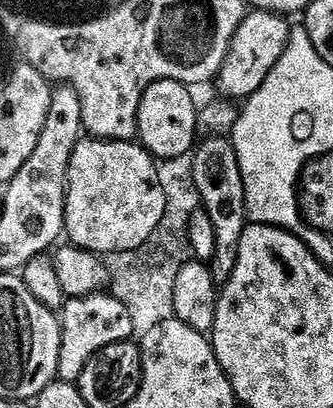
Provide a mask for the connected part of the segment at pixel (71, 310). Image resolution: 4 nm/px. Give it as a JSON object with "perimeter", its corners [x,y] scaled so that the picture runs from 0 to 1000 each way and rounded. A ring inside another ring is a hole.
{"perimeter":[[[288,721],[282,725],[228,725],[204,733],[183,757],[183,877],[177,880],[174,929],[201,941],[228,939],[243,926],[243,907],[255,907],[255,887],[291,868],[291,858],[315,858],[315,848],[339,848],[339,838],[396,831],[399,792],[387,762],[342,721]]]}

